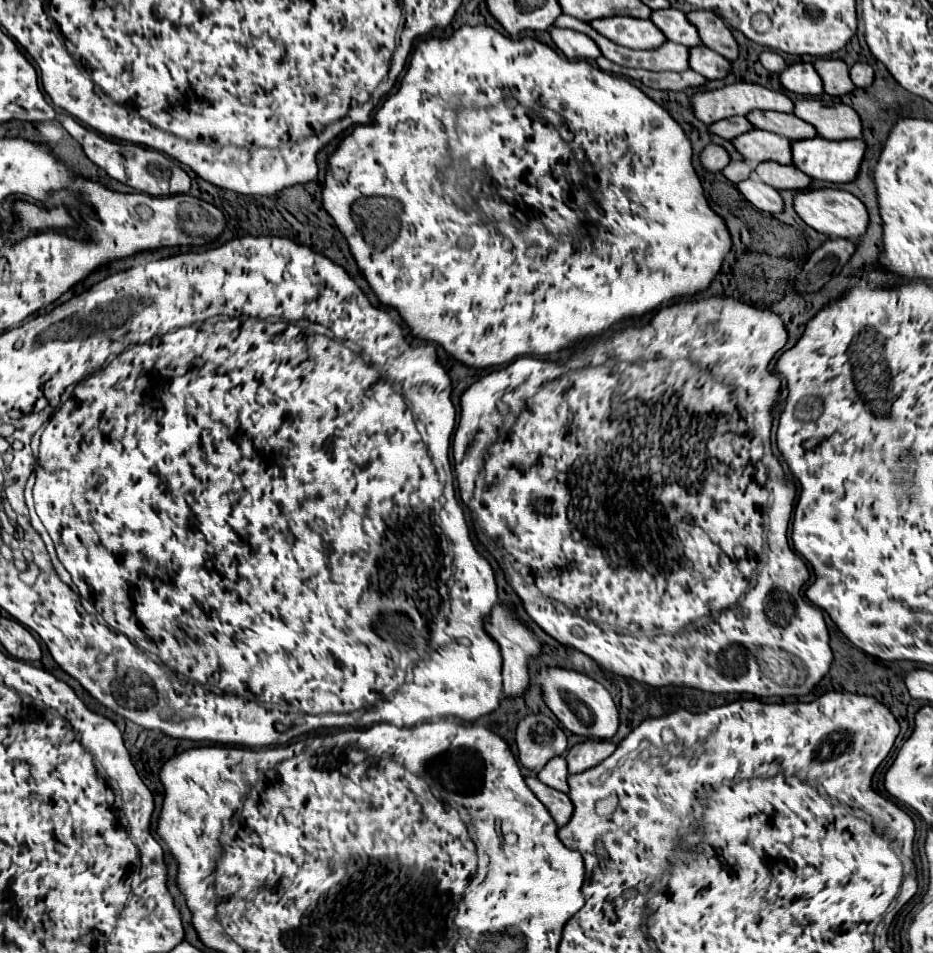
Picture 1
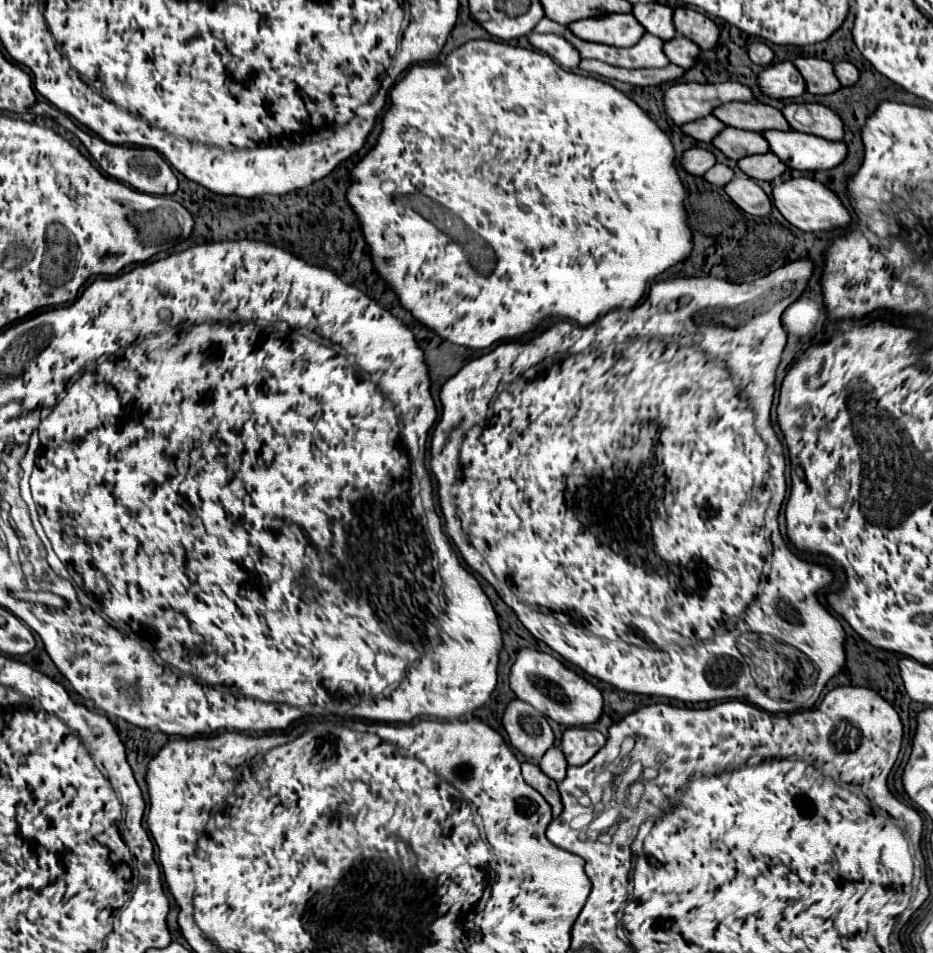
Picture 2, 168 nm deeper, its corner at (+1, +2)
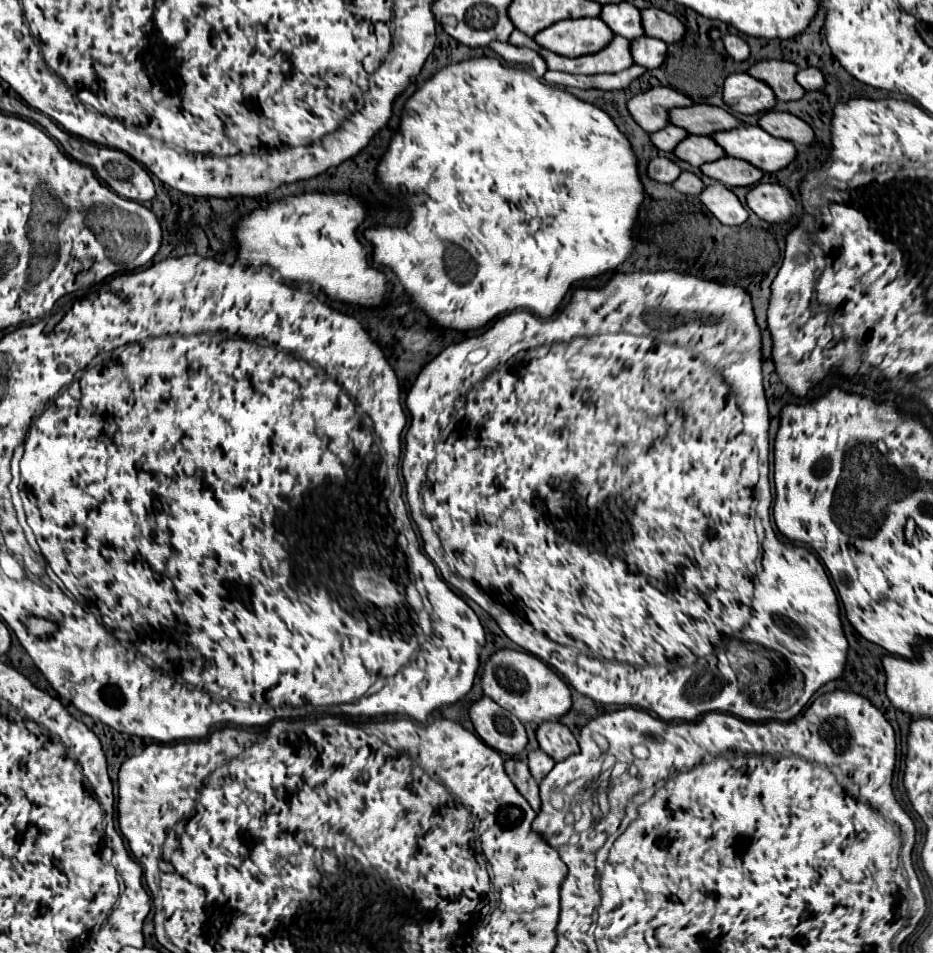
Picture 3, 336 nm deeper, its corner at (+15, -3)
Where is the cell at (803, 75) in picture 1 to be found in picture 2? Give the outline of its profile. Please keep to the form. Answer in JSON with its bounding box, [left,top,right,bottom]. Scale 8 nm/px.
[758,61,806,99]

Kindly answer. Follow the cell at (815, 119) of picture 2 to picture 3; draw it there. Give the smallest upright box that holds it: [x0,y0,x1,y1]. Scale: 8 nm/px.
[758,110,814,146]

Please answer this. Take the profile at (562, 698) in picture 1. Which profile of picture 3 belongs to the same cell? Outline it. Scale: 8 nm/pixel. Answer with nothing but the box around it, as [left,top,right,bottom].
[482,648,572,722]

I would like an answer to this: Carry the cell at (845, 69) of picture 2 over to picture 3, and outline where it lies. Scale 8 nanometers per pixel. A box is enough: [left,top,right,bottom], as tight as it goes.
[796,68,826,90]

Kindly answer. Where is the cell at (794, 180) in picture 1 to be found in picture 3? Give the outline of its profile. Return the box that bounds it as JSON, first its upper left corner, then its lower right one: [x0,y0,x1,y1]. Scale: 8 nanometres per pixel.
[702,156,764,186]

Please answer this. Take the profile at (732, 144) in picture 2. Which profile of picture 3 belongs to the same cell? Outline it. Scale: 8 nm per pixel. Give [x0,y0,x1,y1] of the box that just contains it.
[674,136,726,166]

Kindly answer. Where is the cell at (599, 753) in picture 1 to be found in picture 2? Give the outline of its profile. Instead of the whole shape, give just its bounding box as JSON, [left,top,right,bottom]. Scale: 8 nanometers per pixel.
[562,727,606,765]

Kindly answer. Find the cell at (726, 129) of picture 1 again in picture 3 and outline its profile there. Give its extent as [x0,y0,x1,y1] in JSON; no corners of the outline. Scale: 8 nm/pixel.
[650,126,688,152]

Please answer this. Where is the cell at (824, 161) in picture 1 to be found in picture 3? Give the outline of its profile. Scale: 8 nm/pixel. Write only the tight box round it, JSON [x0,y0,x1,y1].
[712,126,796,172]

